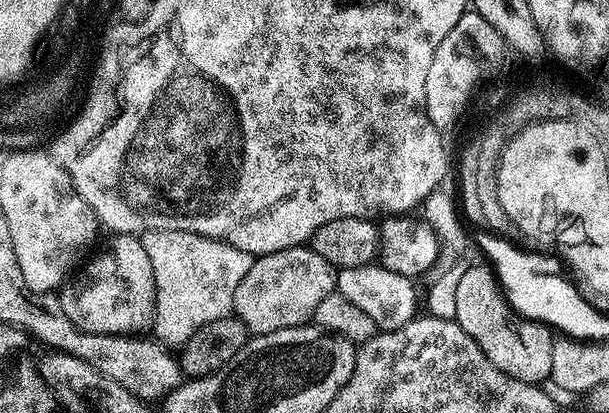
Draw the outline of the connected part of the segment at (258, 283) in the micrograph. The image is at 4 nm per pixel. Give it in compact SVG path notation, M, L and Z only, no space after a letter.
M311 246L287 248L253 259L246 278L234 290L232 312L247 326L249 333L261 336L283 328L297 328L315 317L322 298L336 291L337 269Z

